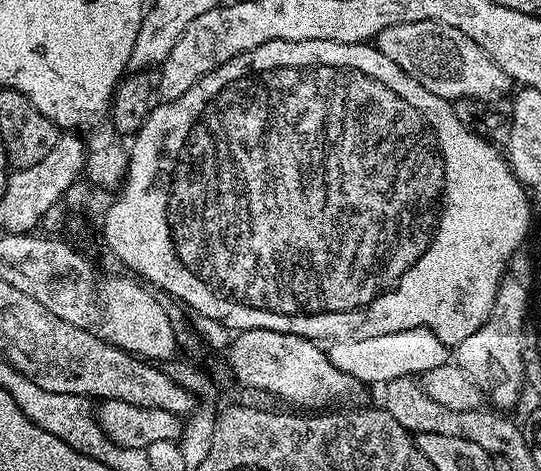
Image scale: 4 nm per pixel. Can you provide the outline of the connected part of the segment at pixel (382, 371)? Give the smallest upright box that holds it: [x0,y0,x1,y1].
[327,328,450,386]

